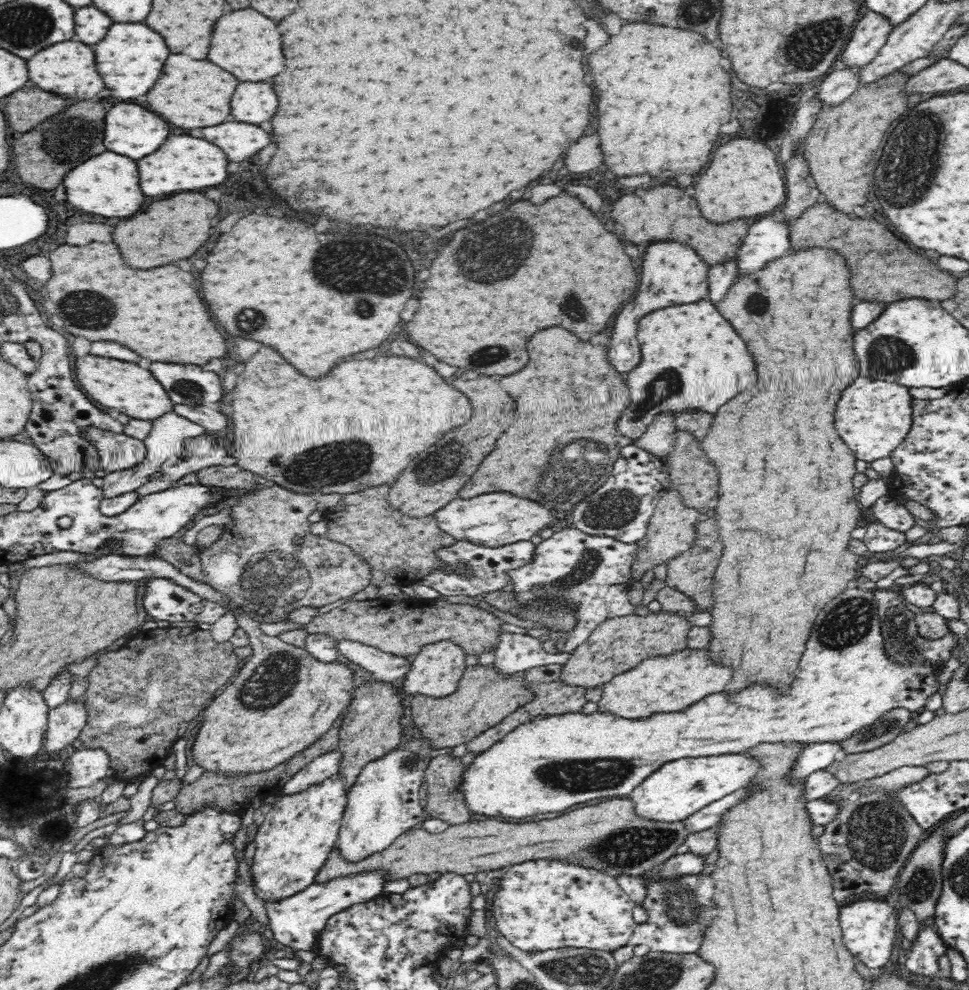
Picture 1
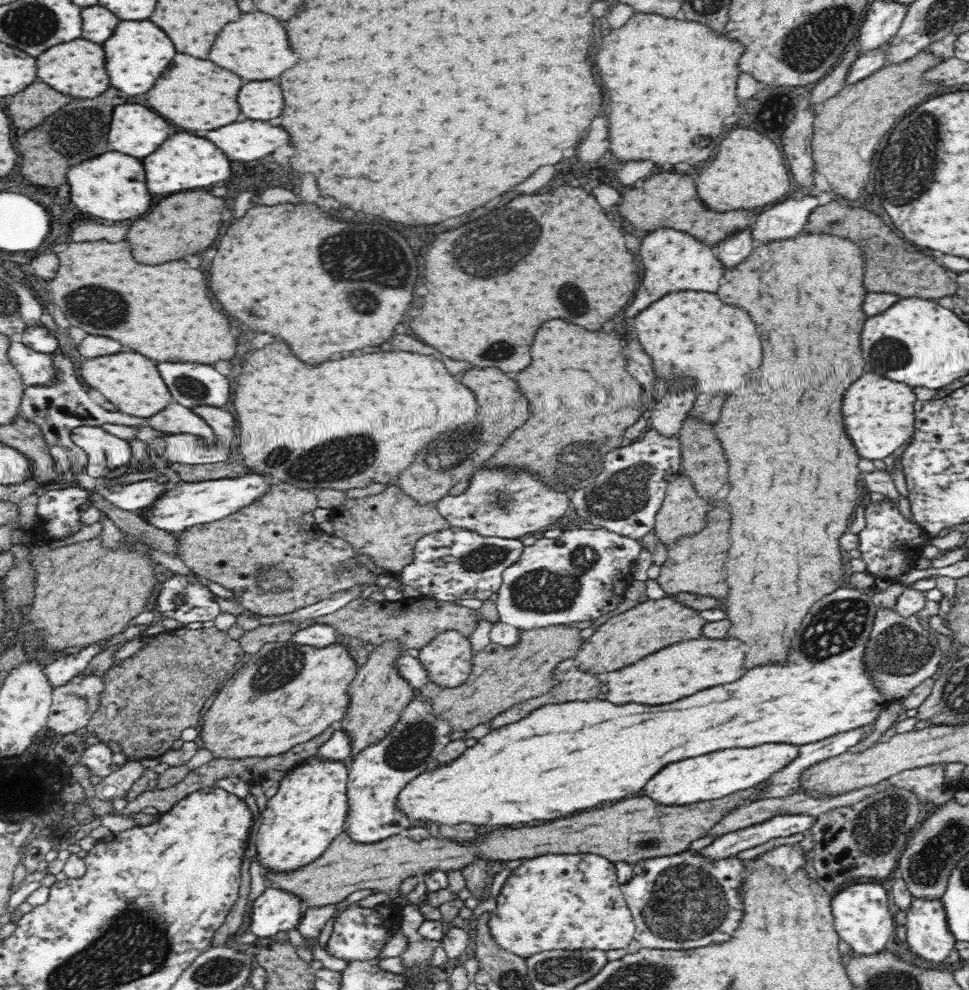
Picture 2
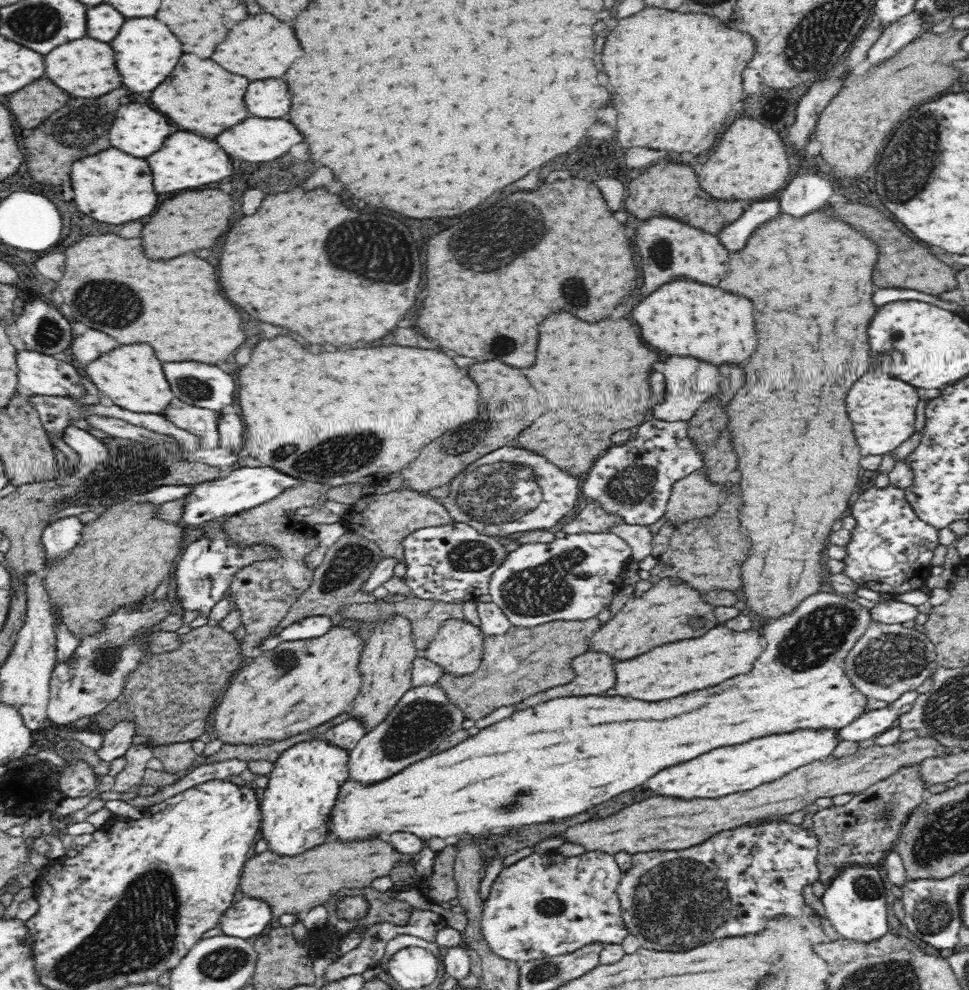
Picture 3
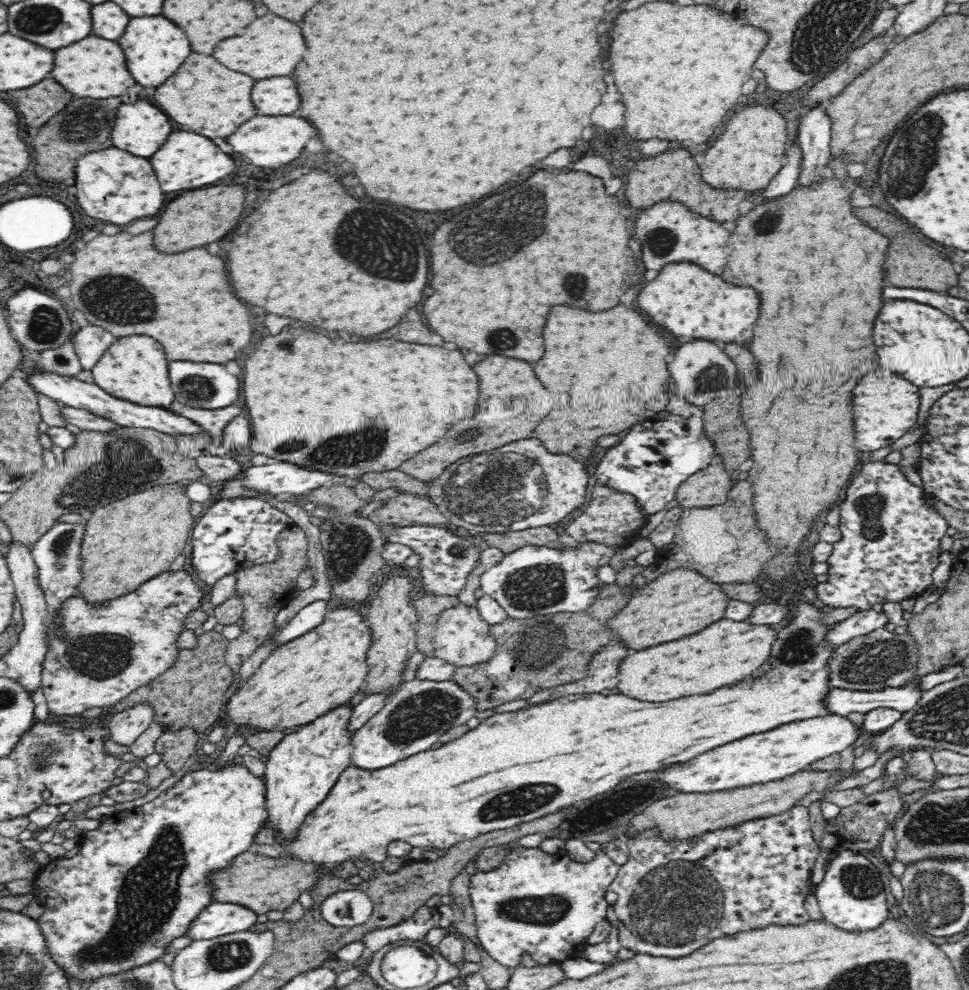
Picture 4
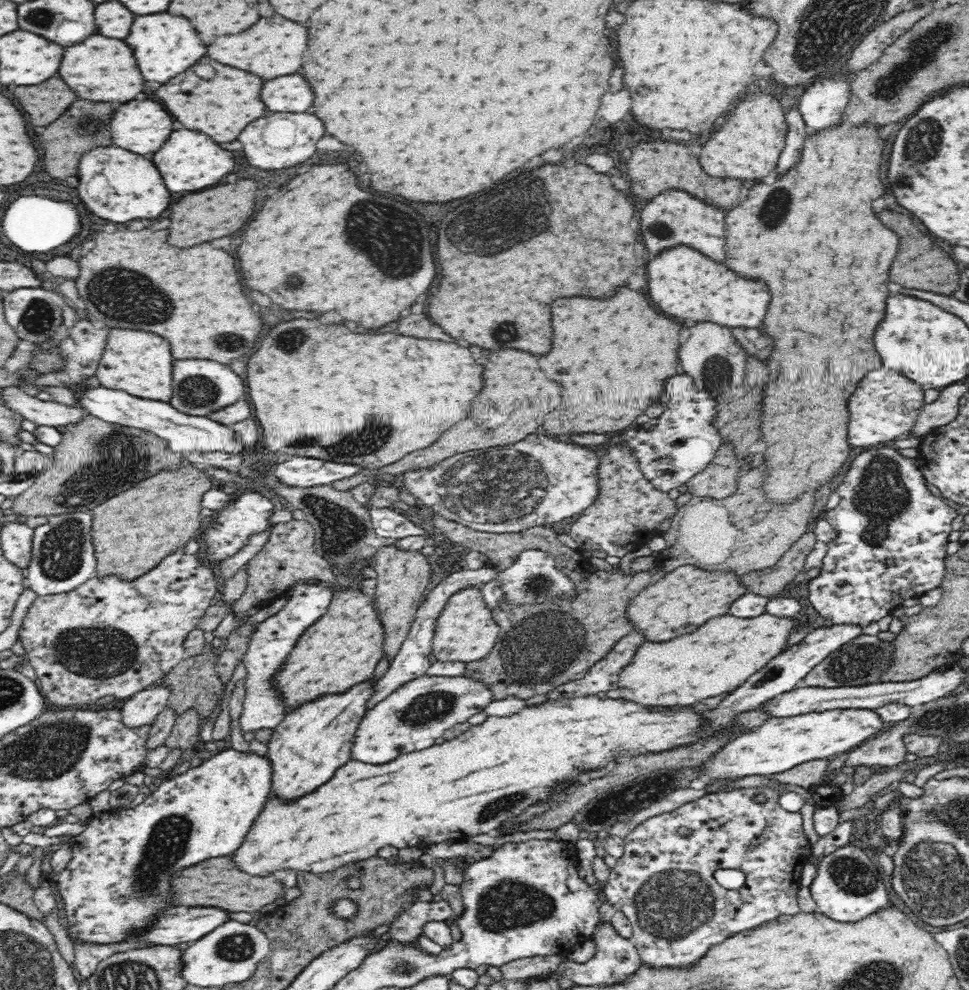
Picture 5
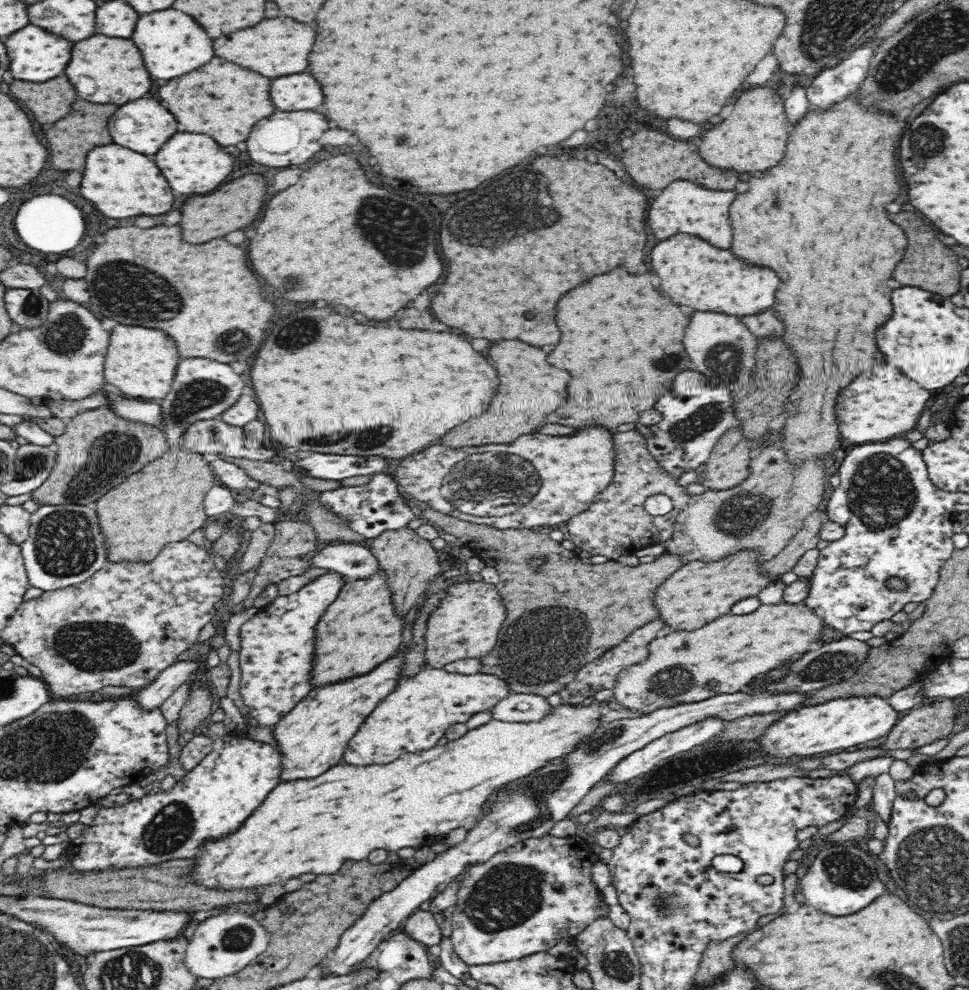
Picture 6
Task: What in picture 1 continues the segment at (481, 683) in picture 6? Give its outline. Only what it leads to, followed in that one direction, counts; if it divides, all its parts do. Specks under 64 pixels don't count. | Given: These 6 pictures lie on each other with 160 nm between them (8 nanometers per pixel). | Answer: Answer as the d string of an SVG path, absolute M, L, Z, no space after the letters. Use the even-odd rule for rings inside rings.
M410 736L398 750L368 764L347 795L347 804L336 839L339 856L351 864L388 848L403 832L424 821L420 786L433 748L427 740Z

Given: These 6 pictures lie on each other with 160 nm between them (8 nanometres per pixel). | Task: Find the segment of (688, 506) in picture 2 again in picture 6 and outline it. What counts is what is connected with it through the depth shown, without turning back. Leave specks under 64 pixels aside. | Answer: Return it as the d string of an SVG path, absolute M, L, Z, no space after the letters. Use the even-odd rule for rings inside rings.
M739 426L729 428L714 446L698 481L714 492L742 484L749 473L750 451L749 441L743 438Z

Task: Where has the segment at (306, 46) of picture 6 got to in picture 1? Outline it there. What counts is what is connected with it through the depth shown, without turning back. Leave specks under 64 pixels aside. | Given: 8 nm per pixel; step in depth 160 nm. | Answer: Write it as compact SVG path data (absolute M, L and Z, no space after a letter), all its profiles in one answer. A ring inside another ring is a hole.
M252 8L234 10L228 16L216 20L212 30L212 44L208 50L208 60L218 64L220 68L234 74L238 80L248 82L264 82L266 78L282 72L282 42L276 24L258 14Z

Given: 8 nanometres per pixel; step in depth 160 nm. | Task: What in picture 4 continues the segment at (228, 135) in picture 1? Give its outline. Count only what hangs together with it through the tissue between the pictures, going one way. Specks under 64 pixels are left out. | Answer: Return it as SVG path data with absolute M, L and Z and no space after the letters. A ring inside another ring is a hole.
M254 116L240 128L236 128L234 134L226 138L226 142L232 146L236 154L242 154L244 162L256 164L256 166L280 166L288 164L290 160L298 158L306 142L314 138L314 128L306 124L302 118L294 116Z

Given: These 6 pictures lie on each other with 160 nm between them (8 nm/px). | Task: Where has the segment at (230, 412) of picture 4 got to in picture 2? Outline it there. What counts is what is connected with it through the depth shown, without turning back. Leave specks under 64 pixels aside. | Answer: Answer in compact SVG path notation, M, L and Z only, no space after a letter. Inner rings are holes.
M172 403L168 408L158 412L154 416L143 420L143 425L161 432L163 436L174 436L174 434L193 434L202 437L206 442L217 443L214 431L208 426L204 419L196 416L190 408L180 403Z

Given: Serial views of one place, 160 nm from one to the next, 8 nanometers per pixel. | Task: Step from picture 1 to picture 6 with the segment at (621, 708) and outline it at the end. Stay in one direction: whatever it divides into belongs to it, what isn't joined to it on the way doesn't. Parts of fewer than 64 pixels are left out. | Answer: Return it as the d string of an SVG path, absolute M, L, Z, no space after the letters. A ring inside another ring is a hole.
M782 604L782 606L762 606L754 614L746 616L726 614L694 632L674 632L670 636L651 640L647 646L646 660L626 668L615 679L614 698L629 710L650 714L660 708L698 703L720 694L734 694L742 691L748 680L754 679L754 676L776 668L784 658L796 652L806 653L818 645L823 629L823 620L810 612L807 606Z

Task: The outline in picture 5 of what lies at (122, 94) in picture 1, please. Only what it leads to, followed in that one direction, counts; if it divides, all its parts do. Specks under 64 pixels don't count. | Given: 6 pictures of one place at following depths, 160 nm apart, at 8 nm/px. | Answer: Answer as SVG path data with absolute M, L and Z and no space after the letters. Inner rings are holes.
M166 12L154 16L136 16L126 38L126 44L130 46L136 66L142 72L144 80L158 84L168 82L172 76L190 68L190 64L194 64L198 56L206 54L206 46L202 44L202 40L198 40L198 34L190 26L190 22L178 16L170 16Z

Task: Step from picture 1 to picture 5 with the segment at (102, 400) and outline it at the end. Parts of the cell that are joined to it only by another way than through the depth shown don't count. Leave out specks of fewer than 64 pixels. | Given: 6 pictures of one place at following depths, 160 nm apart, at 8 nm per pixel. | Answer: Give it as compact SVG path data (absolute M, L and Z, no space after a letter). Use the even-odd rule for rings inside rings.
M112 330L94 375L104 388L124 390L138 398L169 403L172 398L172 362L170 344L160 336L138 330Z

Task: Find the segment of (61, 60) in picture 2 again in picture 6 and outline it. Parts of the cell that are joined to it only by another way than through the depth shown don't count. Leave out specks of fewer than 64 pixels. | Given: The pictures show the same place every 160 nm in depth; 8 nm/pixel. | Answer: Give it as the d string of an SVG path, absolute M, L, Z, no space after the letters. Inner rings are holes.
M90 36L72 46L72 58L64 70L72 82L76 94L88 102L96 104L126 104L130 100L142 98L150 90L150 74L142 64L138 48L132 40L112 38L112 36Z

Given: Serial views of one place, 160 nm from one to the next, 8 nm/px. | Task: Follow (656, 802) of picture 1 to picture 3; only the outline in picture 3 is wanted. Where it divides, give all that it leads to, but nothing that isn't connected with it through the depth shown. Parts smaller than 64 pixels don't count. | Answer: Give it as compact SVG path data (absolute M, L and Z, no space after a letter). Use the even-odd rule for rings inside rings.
M798 730L792 734L764 736L744 744L720 747L702 753L685 763L664 768L652 776L646 784L646 798L660 795L676 799L714 799L722 796L752 790L764 783L772 782L787 772L808 764L813 760L826 758L840 742L835 737L837 730Z

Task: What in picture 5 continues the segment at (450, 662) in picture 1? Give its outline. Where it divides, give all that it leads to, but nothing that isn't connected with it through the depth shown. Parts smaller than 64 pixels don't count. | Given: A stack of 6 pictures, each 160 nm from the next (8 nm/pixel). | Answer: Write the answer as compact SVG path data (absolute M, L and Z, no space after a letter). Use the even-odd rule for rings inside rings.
M466 588L448 598L436 619L432 639L433 655L437 660L458 663L472 663L483 660L494 648L499 626L494 622L491 610L486 607L481 590Z

